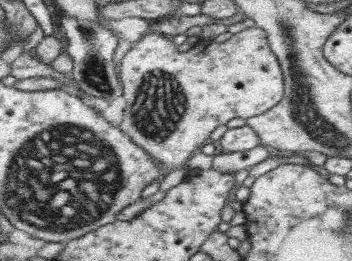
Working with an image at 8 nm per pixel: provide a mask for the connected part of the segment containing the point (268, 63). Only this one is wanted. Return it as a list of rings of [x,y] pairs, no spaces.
[[[258,26],[243,29],[228,42],[201,40],[189,51],[178,50],[174,39],[155,29],[145,34],[119,66],[127,109],[121,130],[156,158],[165,173],[188,166],[194,153],[210,142],[216,128],[234,118],[252,119],[272,111],[286,95],[286,78],[282,62],[274,52],[268,31]]]

